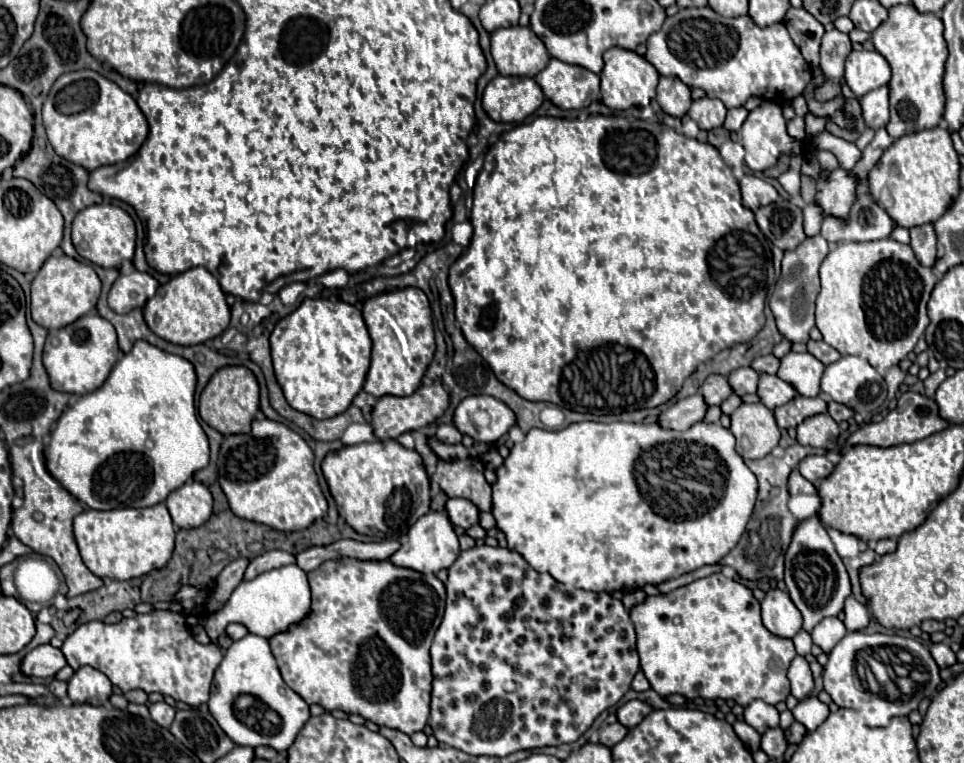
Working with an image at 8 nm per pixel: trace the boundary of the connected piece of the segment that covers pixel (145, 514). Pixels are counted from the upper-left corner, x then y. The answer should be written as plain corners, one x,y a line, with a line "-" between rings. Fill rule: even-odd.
164,503
144,509
88,509
74,517
74,537
86,567
98,577
128,581
144,577
154,569
162,569
174,551
174,523

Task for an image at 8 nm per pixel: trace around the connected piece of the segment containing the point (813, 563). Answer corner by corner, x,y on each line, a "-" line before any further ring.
810,517
798,523
794,529
790,547
786,551
784,559
784,583
788,589
788,595
792,603
798,607
798,611
804,617
804,631
812,631
816,623
820,623
824,617
834,617
844,609
844,601
852,595
850,579
846,573
846,567
842,559
838,557
832,539
828,537
824,525
820,519

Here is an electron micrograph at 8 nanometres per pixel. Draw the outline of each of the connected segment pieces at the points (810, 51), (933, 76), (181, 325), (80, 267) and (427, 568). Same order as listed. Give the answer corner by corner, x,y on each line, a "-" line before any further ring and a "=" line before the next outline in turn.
790,7
784,25
792,37
792,41
798,45
802,51
804,59
816,67
818,65
818,49
820,49
820,39
824,35
824,27
820,21
816,21
806,9
794,9
=
894,5
888,19
872,33
872,43
892,67
890,121
886,125
892,137
932,129
942,121
944,93
942,75
946,63
946,41
942,37
942,19
934,13
920,13
914,5
=
194,267
174,275
166,285
158,287
158,295
154,295
142,311
148,327
164,341
176,345
198,345
214,339
230,323
230,307
226,303
226,295
218,281
204,267
=
66,255
48,257
32,281
32,319
46,329
62,329
96,307
100,289
102,283
88,263
76,261
=
428,511
422,519
418,519
410,527
408,543
402,545
390,557
390,561
398,567
408,567
408,569
422,571
424,575
428,575
428,573
438,573
440,569
448,569
454,563
454,559
458,559
458,555
460,555
460,543
448,515
444,511

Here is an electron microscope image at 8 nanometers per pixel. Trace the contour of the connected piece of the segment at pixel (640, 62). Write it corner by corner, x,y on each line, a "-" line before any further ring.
612,47
604,53
604,69
600,73
600,79
604,83
604,105
610,109
628,109
628,107
648,107
650,101
656,97
656,85
658,85
658,71
638,53
622,49
622,47

